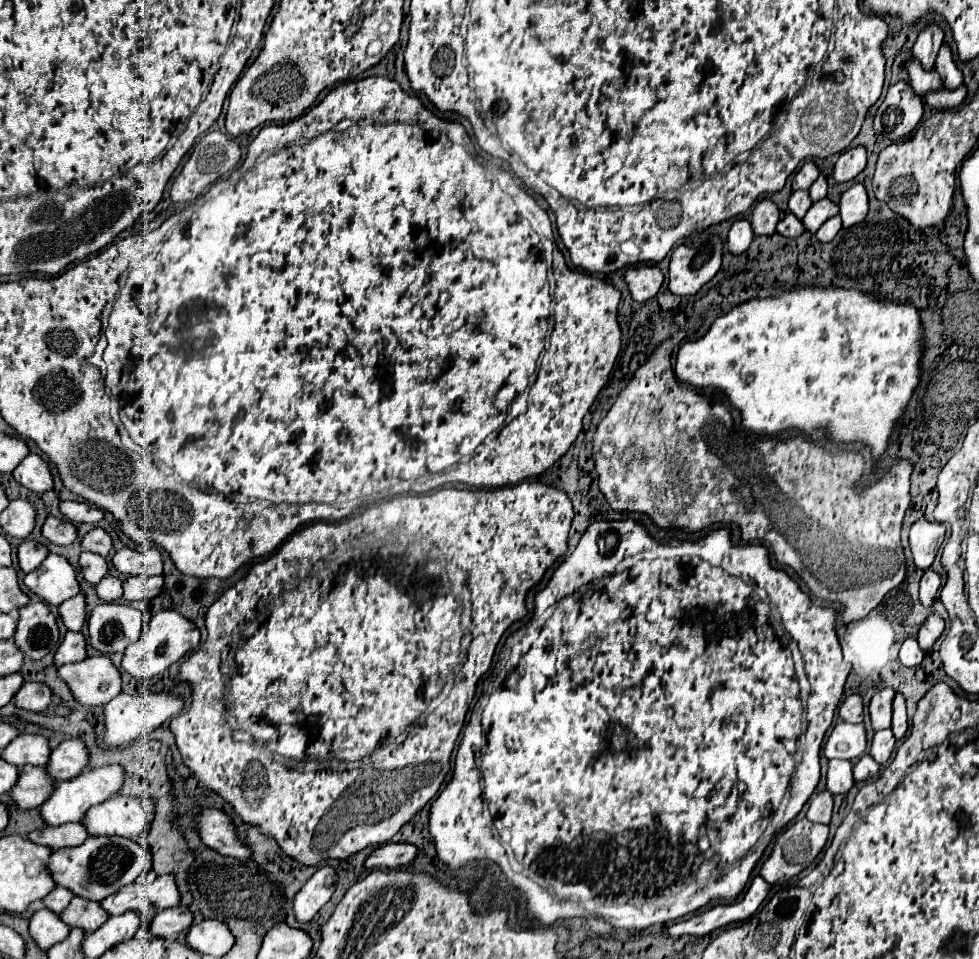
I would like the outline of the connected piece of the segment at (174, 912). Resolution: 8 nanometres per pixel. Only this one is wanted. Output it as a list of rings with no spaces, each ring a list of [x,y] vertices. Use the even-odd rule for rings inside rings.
[[[180,904],[174,908],[166,908],[166,912],[158,912],[152,920],[152,924],[148,928],[141,926],[136,932],[134,938],[146,938],[150,934],[154,936],[164,936],[167,940],[176,940],[180,932],[188,930],[192,926],[194,920],[194,912]]]

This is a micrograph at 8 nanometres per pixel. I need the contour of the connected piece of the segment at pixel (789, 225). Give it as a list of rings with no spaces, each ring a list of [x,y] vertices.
[[[786,214],[786,218],[778,222],[776,230],[778,230],[782,236],[786,236],[786,238],[798,238],[800,234],[804,234],[804,232],[806,232],[806,228],[804,228],[802,220],[800,220],[800,218],[796,218],[794,214]]]

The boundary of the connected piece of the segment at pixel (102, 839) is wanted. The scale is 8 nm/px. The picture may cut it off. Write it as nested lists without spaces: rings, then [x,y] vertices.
[[[90,836],[84,844],[74,848],[56,850],[50,856],[50,872],[60,886],[70,888],[76,896],[90,900],[104,900],[106,896],[118,892],[122,886],[134,882],[142,872],[152,868],[152,852],[148,846],[134,842],[124,836]]]

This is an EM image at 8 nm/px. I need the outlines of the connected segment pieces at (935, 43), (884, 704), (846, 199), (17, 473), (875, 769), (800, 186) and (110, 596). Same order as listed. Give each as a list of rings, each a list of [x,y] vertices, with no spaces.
[[[928,26],[924,32],[920,32],[912,52],[914,52],[914,58],[922,64],[922,68],[926,68],[926,70],[934,68],[934,60],[942,46],[942,38],[944,38],[944,34],[938,26]]]
[[[884,688],[884,690],[880,690],[880,692],[874,694],[874,698],[870,702],[870,718],[872,718],[872,728],[874,730],[890,728],[894,694],[896,692],[892,688]]]
[[[858,182],[850,186],[840,198],[840,218],[844,218],[842,226],[848,228],[862,222],[866,214],[868,214],[868,194],[864,184]]]
[[[28,454],[18,464],[18,468],[12,472],[12,476],[22,486],[26,486],[28,490],[38,492],[38,494],[44,494],[44,492],[54,488],[54,478],[52,478],[52,472],[50,472],[50,464],[38,454]]]
[[[864,754],[854,766],[854,780],[864,782],[864,780],[874,778],[878,772],[880,772],[880,766],[876,764],[876,760],[870,754]]]
[[[806,162],[806,164],[798,170],[798,174],[794,176],[792,188],[794,188],[794,190],[808,190],[808,188],[814,184],[814,180],[818,178],[818,174],[820,174],[818,166],[816,166],[814,162]]]
[[[106,576],[100,584],[96,584],[96,592],[104,602],[114,602],[122,598],[122,580],[116,576]]]

